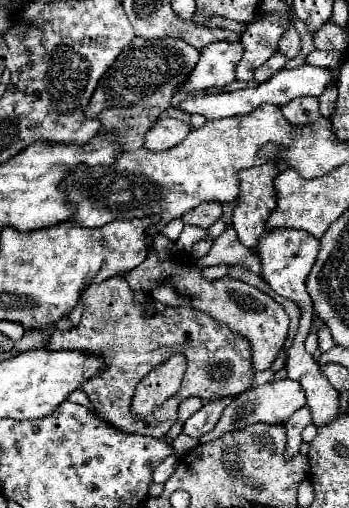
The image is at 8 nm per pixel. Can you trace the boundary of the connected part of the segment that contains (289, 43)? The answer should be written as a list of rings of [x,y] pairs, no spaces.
[[[294,21],[290,23],[290,29],[286,31],[286,37],[282,37],[282,41],[280,41],[280,51],[282,51],[282,55],[286,55],[286,59],[294,59],[300,53],[300,37],[296,35]]]

